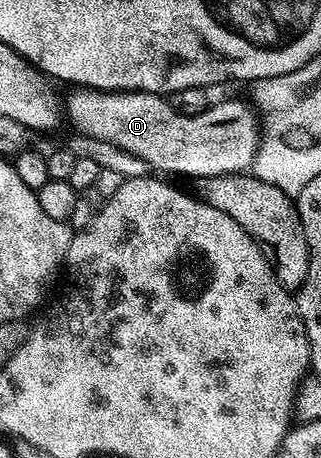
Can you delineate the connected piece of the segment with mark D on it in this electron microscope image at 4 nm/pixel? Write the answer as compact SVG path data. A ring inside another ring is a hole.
M74 88L70 97L66 96L63 101L63 113L66 118L73 120L73 125L77 128L78 134L94 137L95 139L103 139L103 143L111 143L115 147L119 147L123 151L129 151L131 155L139 155L139 159L143 159L149 164L150 170L156 171L158 174L178 173L181 177L197 177L196 179L204 179L207 177L228 177L230 175L241 175L252 166L255 155L257 154L257 142L259 140L259 129L255 124L255 113L248 104L245 105L241 101L217 101L214 100L208 109L204 109L199 115L183 115L177 113L170 107L168 100L164 96L155 93L105 93L101 89L82 89Z

